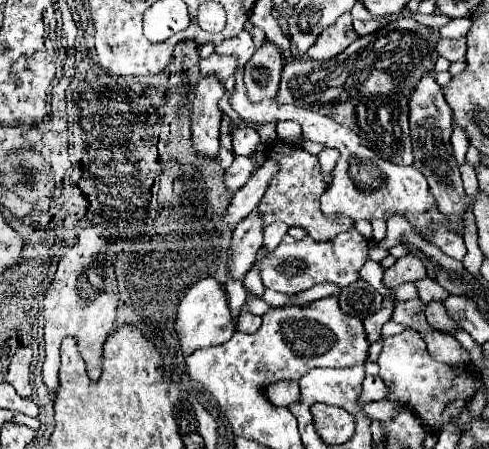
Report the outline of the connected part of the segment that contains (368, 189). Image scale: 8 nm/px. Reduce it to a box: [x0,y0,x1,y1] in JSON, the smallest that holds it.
[214,31,452,235]

